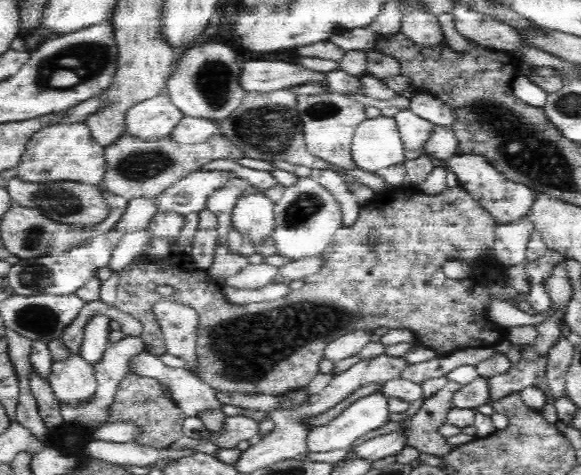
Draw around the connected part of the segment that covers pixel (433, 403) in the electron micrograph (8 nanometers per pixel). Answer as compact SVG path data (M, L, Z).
M448 381L437 393L424 400L417 414L408 422L413 429L409 436L410 446L417 447L421 453L443 457L449 456L457 448L439 435L438 428L446 422L452 408L451 398L461 387L456 382Z

